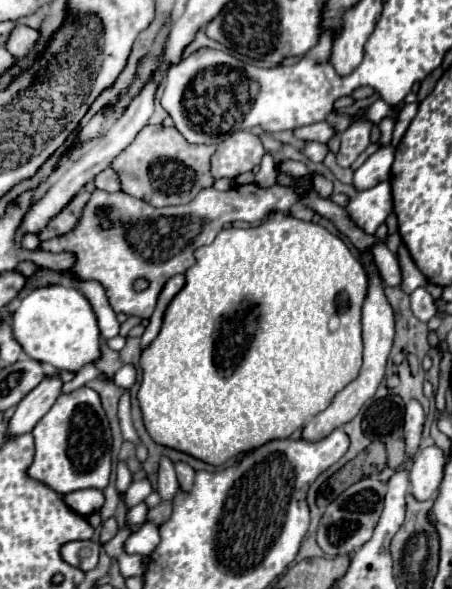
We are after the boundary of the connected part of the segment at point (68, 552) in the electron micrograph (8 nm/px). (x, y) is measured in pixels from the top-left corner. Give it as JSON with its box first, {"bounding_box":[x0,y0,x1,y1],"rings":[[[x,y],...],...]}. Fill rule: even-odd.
{"bounding_box":[62,540,100,572],"rings":[[[78,540],[62,546],[62,558],[82,572],[92,570],[98,564],[98,552],[100,544],[96,544],[94,540]]]}

